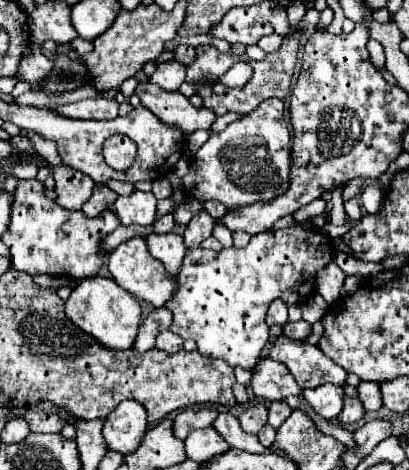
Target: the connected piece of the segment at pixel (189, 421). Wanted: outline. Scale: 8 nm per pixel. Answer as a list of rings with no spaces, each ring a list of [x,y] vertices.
[[[185,409],[175,417],[175,435],[179,439],[185,439],[191,431],[195,429],[203,429],[203,427],[211,427],[213,421],[219,417],[217,409]]]

